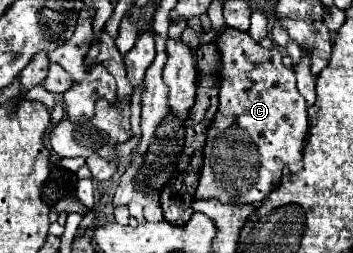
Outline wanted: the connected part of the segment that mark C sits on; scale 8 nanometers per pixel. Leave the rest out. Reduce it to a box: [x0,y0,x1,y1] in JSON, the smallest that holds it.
[196,27,308,205]

